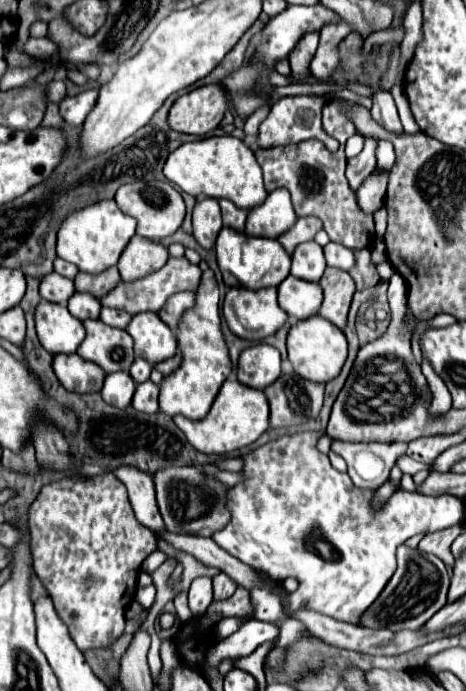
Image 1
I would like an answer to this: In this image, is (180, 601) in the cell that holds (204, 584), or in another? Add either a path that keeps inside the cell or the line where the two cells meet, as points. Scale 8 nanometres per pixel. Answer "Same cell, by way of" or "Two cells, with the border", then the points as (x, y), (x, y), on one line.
Two cells, with the border (187, 592), (188, 605), (190, 606), (190, 611), (192, 611), (192, 615), (194, 615), (194, 620)

